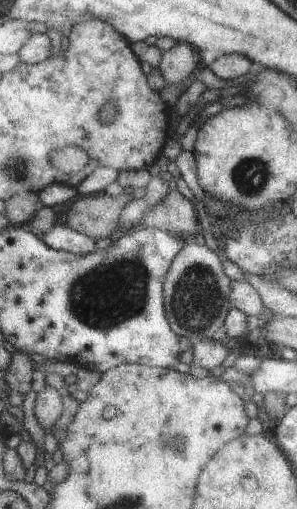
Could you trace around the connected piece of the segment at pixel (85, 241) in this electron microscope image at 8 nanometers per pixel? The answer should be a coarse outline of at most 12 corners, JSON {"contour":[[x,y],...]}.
{"contour":[[62,224],[39,238],[50,248],[90,254],[96,240]]}

